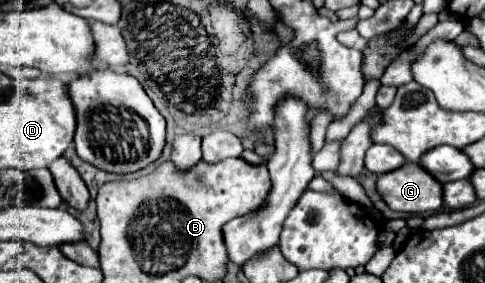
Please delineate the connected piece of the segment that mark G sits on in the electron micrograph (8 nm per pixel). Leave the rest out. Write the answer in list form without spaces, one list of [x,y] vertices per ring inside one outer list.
[[[416,162],[378,176],[376,190],[390,210],[406,214],[436,212],[442,208],[442,184]]]

